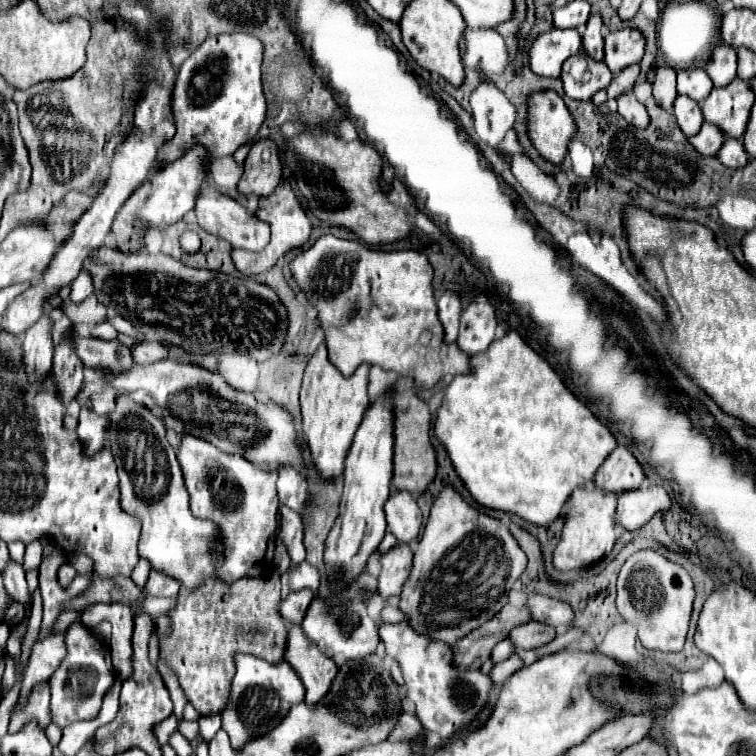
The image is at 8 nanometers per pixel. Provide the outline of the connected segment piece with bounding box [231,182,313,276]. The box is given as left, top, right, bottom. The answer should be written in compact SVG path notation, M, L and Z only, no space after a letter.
M279 182L277 190L271 194L271 196L265 196L265 198L259 198L259 208L255 212L255 216L261 220L261 222L267 222L269 228L271 228L271 240L267 244L267 248L261 252L261 254L255 254L251 256L251 252L233 252L231 258L233 258L233 264L235 268L243 274L243 276L257 276L257 274L263 274L267 270L271 270L271 266L277 264L277 260L293 250L293 248L299 248L301 244L305 244L309 240L309 234L313 230L313 224L311 220L307 218L301 202L295 198L289 182Z

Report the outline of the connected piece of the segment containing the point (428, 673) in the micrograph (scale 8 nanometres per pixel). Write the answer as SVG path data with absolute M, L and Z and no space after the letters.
M403 622L379 624L379 638L385 646L385 654L399 662L407 686L407 698L415 704L415 716L427 732L437 732L443 740L449 740L455 732L469 726L485 708L487 694L493 688L491 678L479 670L457 670L447 644L423 638Z

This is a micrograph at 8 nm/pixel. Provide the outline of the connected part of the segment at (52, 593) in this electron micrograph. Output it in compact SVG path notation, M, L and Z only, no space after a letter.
M53 550L51 554L43 556L39 566L39 590L43 594L43 624L41 624L41 638L45 638L53 626L53 622L59 618L61 610L59 606L67 602L69 598L79 596L83 590L87 590L91 576L75 576L75 580L63 588L57 580L57 570L65 562L59 550Z

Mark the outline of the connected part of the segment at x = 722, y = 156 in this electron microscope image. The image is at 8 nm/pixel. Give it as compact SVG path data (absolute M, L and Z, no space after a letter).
M727 138L721 146L721 150L717 152L717 160L727 166L727 168L743 168L749 162L747 152L743 150L741 140L735 138Z

